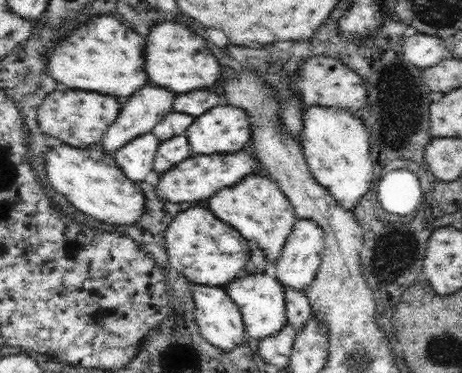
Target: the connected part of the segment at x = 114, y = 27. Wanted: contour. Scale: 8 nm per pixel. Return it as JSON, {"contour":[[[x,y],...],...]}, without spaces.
{"contour":[[[99,16],[83,26],[69,27],[71,30],[57,38],[55,48],[47,55],[47,72],[65,86],[79,90],[93,90],[111,96],[131,96],[149,84],[145,72],[145,38],[127,26],[121,26],[113,16]]]}

